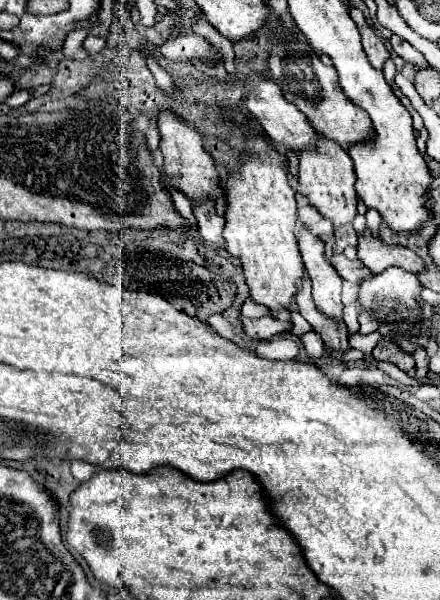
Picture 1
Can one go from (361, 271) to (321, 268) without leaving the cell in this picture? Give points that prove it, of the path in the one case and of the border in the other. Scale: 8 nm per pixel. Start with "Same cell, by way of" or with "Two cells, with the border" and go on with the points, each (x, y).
Two cells, with the border (328, 256), (330, 264), (332, 264), (332, 266), (336, 269), (338, 276), (340, 276), (340, 278), (342, 278), (343, 280)

